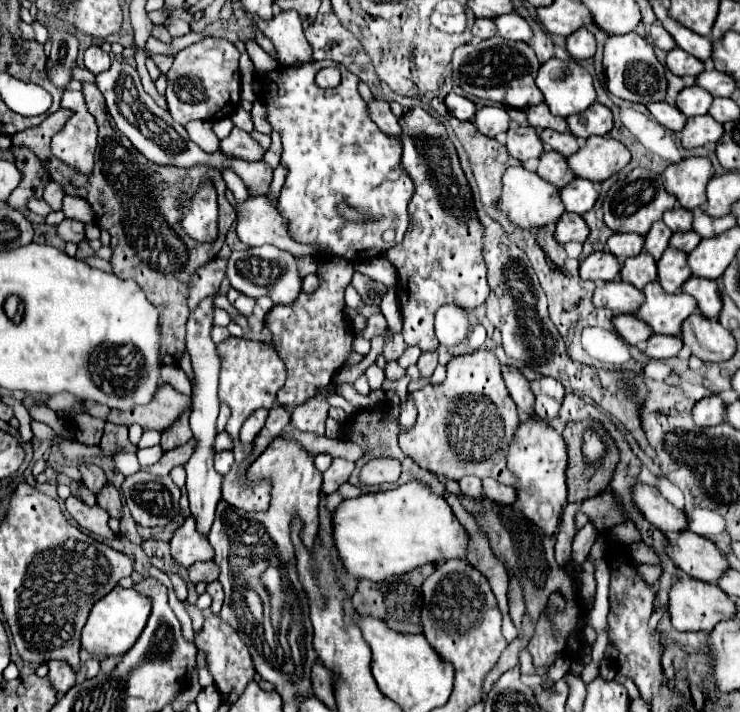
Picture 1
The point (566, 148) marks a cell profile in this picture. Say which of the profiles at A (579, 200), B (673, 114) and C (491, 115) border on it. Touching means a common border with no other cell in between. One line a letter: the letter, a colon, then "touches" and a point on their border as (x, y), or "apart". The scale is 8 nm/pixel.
A: apart
B: apart
C: apart

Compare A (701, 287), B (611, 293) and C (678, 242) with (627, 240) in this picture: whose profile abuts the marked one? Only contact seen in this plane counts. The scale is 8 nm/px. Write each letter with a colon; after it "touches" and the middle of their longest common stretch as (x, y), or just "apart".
A: apart
B: apart
C: apart

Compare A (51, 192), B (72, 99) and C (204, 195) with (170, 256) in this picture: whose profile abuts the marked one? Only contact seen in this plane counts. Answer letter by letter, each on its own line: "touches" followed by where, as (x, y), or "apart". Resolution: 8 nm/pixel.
A: touches (60, 184)
B: touches (84, 98)
C: touches (189, 203)

